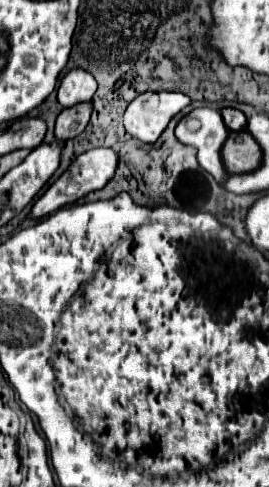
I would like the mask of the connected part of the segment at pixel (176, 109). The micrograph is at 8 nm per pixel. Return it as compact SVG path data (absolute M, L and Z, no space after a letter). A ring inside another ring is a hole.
M143 92L125 110L125 118L123 118L125 130L127 130L127 134L131 134L133 138L137 138L141 142L155 142L161 136L161 132L167 128L169 120L175 114L179 114L189 102L191 100L181 92Z

